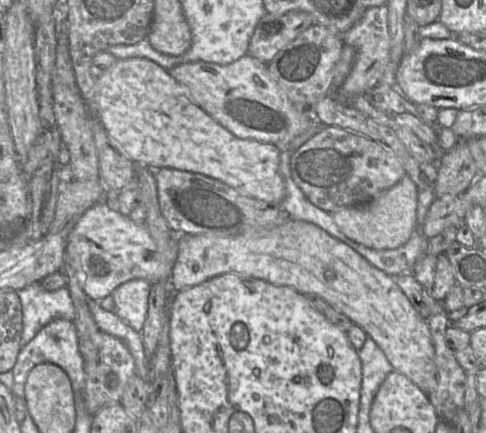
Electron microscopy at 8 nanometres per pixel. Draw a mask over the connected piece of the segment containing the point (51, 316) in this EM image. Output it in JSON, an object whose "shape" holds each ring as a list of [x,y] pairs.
{"shape":[[[34,282],[16,292],[23,314],[21,347],[27,345],[52,320],[74,320],[74,305],[67,286],[48,291],[40,282]]]}

